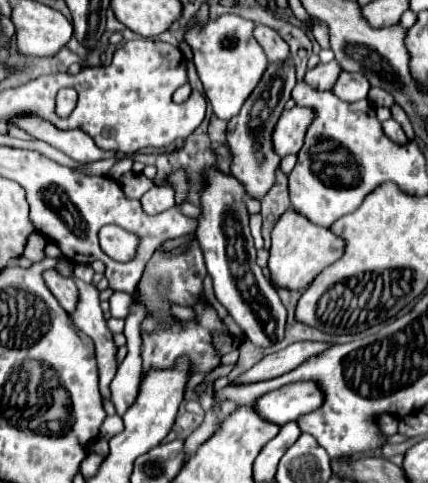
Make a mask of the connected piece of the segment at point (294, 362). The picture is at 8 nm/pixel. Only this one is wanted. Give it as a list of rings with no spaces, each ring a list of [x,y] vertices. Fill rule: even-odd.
[[[294,342],[278,352],[266,354],[260,362],[256,362],[250,370],[242,372],[230,384],[252,384],[252,382],[276,378],[280,374],[290,372],[294,366],[298,366],[298,362],[304,362],[306,358],[310,358],[310,354],[322,352],[326,346],[328,344],[324,344],[324,342]]]

